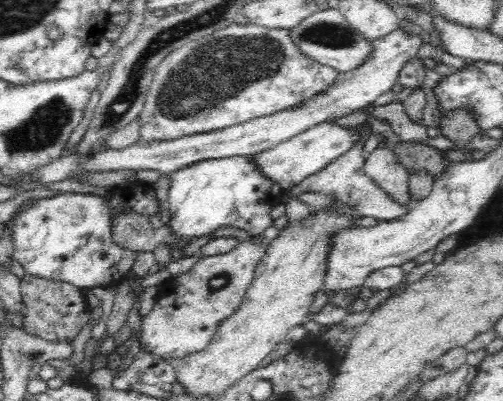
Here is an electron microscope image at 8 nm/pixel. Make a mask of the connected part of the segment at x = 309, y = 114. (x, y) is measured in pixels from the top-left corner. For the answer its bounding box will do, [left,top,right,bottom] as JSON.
[22,27,422,183]

